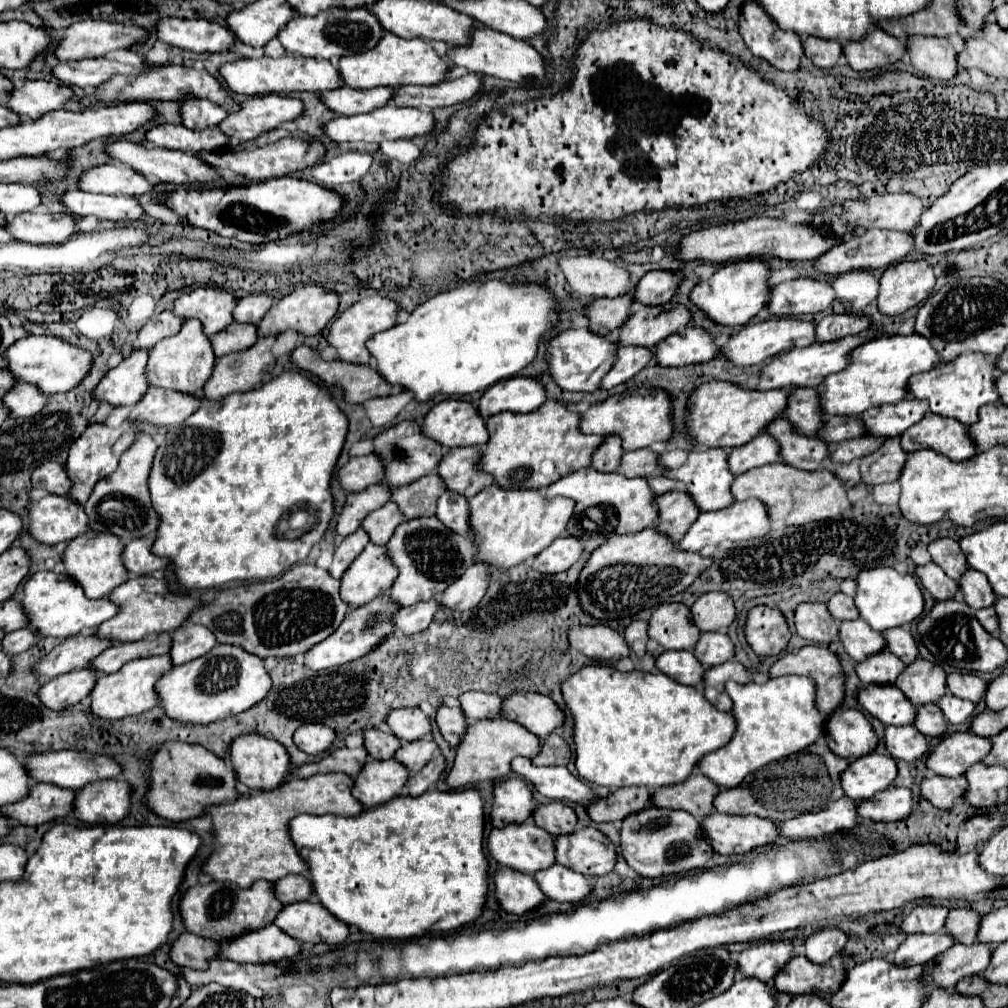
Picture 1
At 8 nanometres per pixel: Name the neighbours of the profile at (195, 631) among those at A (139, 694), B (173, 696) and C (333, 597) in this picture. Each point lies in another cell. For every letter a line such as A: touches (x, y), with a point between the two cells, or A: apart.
A: touches (170, 659)
B: touches (195, 658)
C: touches (206, 627)

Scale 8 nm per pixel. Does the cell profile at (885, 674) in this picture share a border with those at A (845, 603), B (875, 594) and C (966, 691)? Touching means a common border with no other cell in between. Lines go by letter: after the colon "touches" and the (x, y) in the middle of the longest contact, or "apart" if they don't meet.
A: apart
B: apart
C: apart

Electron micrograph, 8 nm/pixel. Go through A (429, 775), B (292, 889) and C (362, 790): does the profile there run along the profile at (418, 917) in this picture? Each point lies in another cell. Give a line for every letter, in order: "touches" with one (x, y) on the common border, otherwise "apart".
A: touches (419, 795)
B: touches (312, 885)
C: touches (386, 802)

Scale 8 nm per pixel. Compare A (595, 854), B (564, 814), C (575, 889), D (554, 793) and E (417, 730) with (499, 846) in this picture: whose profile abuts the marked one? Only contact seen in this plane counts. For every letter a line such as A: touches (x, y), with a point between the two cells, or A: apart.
A: touches (555, 850)
B: touches (543, 828)
C: touches (544, 868)
D: apart
E: apart

